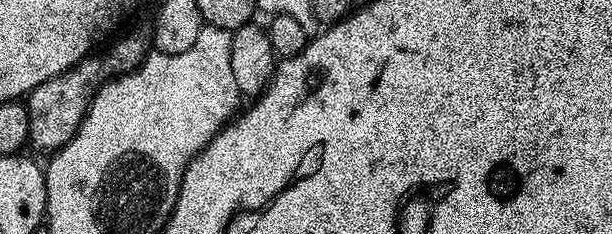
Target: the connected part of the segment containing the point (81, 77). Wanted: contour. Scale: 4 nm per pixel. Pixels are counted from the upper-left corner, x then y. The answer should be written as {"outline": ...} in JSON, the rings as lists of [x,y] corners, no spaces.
{"outline":[[[130,35],[127,39],[118,39],[106,52],[103,53],[102,59],[94,59],[95,57],[87,57],[81,59],[75,67],[68,69],[64,73],[60,73],[56,77],[52,77],[48,81],[44,81],[44,85],[36,85],[36,89],[30,92],[25,100],[28,109],[28,117],[30,118],[30,143],[38,146],[45,153],[53,153],[58,151],[72,139],[78,131],[78,126],[84,121],[86,111],[90,107],[90,102],[94,100],[94,94],[103,83],[107,82],[111,77],[126,74],[127,71],[135,71],[137,67],[146,60],[148,54],[148,43],[141,39],[138,35]]]}

